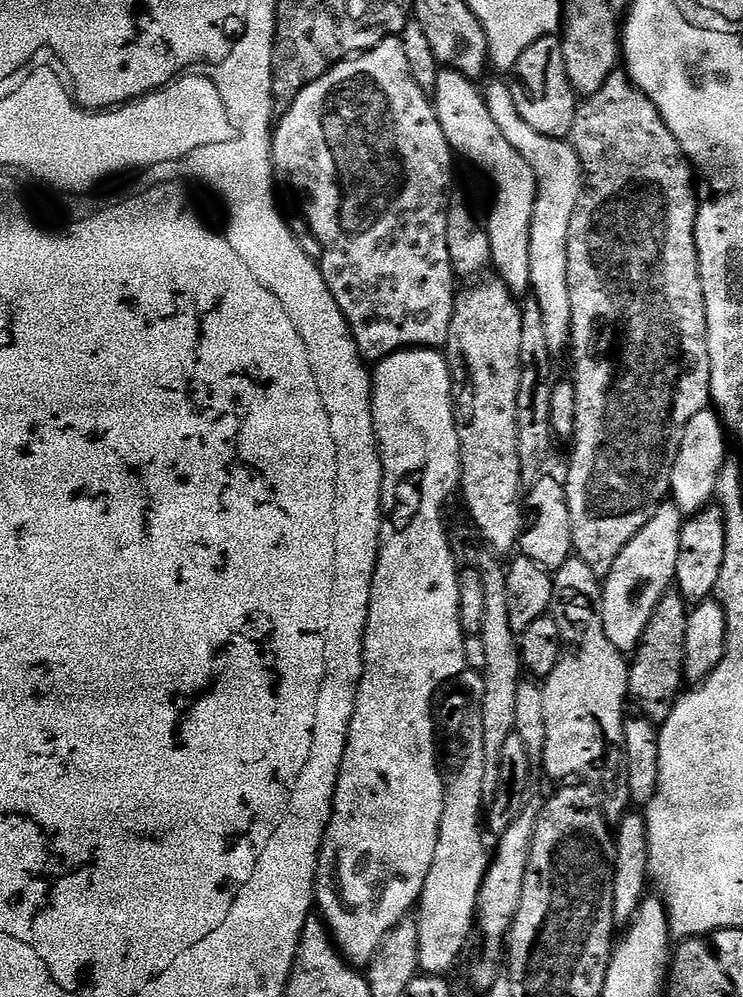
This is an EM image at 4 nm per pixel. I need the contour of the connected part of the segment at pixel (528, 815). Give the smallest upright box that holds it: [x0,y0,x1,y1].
[474,811,536,952]

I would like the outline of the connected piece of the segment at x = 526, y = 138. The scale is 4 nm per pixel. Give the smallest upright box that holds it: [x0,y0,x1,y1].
[483,80,586,353]

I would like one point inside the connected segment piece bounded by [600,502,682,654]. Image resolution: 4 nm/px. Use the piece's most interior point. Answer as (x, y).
(645, 571)

